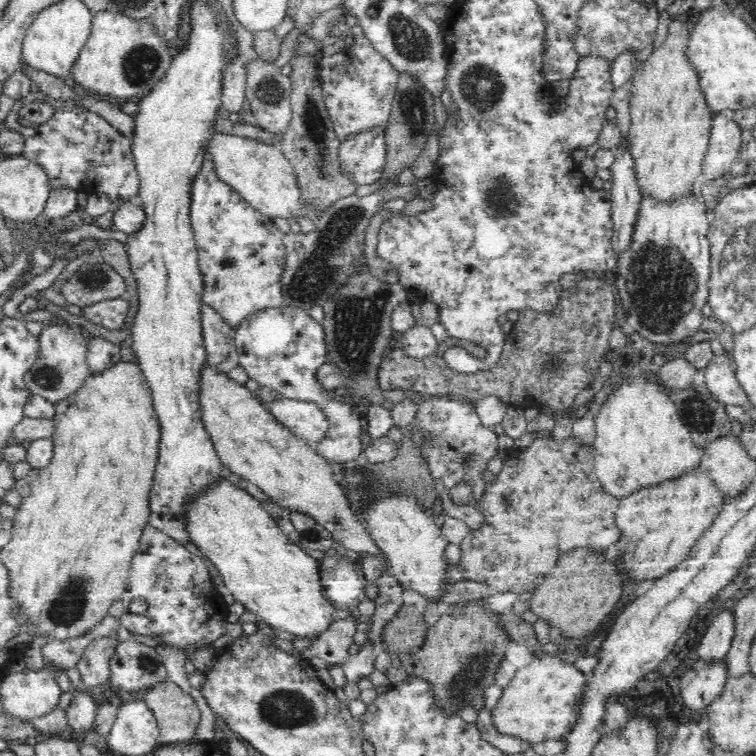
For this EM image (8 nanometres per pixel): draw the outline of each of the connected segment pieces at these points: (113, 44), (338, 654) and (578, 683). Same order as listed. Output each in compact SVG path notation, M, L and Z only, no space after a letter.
M102 11L93 19L93 28L80 51L67 82L109 100L138 100L149 94L171 65L167 46L153 34L154 27L136 23L124 14Z
M352 613L345 619L334 621L328 632L316 639L310 648L302 650L300 656L304 659L318 657L324 659L327 663L341 665L344 660L350 657L350 646L354 644L356 636L356 624L363 620Z
M558 656L534 658L518 669L512 682L503 688L503 694L492 710L494 725L500 733L522 737L532 744L566 737L582 716L580 706L584 704L587 687L588 677L575 665Z

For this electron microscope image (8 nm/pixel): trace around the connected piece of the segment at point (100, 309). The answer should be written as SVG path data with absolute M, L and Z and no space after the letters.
M124 297L102 300L98 304L82 307L82 314L86 320L107 329L124 330L124 326L128 326L130 300Z

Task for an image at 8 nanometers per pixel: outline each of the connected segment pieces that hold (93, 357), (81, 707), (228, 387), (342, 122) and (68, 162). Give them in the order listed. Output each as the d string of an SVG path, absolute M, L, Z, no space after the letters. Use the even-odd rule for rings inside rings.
M88 336L87 364L90 374L99 376L111 370L122 361L120 345L116 345L100 336Z
M81 689L74 693L71 703L65 711L72 732L82 734L82 736L86 735L89 739L95 726L94 718L97 707L91 694L83 692Z
M208 364L203 371L201 386L205 412L202 419L226 468L258 486L279 507L314 519L332 535L335 545L342 545L345 551L352 550L361 556L381 552L352 509L351 501L335 478L330 463L307 442L297 439L282 427L256 394L228 379L227 374L208 367Z
M354 26L351 33L354 37L352 44L333 55L321 56L320 60L322 96L340 141L376 125L386 127L399 77L390 60L374 50L360 26Z
M41 91L26 98L16 99L4 119L6 128L16 129L26 139L26 148L21 154L43 166L50 175L50 185L54 187L72 187L85 193L106 193L115 204L118 201L138 201L140 175L137 160L132 153L132 140L114 128L98 113L77 106L69 106L62 100L56 100ZM33 100L48 102L55 113L46 123L38 126L20 124L20 108Z

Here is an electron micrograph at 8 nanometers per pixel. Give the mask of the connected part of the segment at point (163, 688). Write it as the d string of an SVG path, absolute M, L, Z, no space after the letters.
M164 680L148 688L143 700L158 721L161 745L193 740L200 724L200 710L188 692Z

